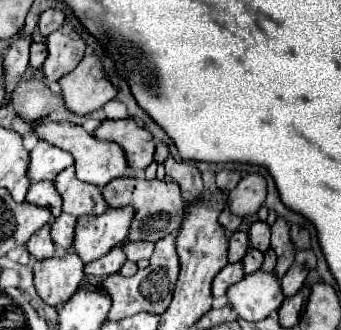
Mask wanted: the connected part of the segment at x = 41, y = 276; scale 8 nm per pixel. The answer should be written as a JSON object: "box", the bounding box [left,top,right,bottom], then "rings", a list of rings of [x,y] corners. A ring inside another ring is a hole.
{"box":[34,250,84,308],"rings":[[[68,250],[60,258],[48,258],[46,262],[34,262],[34,288],[38,296],[54,308],[66,304],[78,290],[84,274],[84,266]]]}

